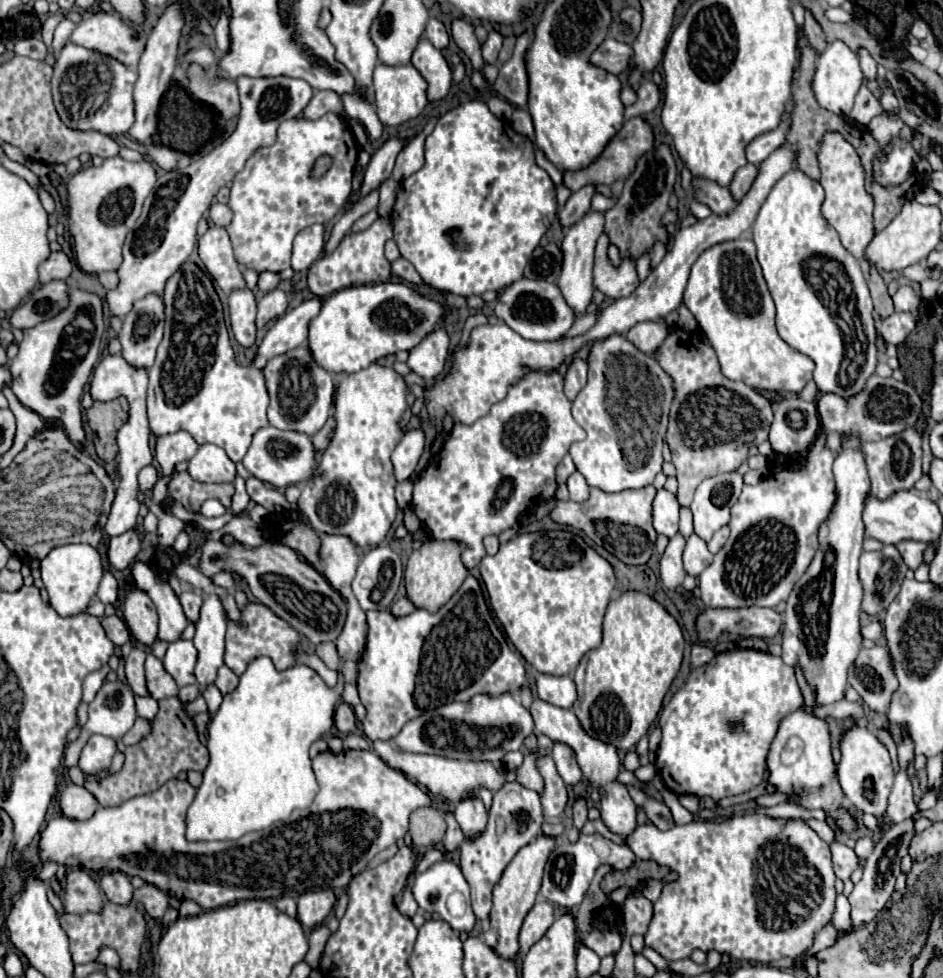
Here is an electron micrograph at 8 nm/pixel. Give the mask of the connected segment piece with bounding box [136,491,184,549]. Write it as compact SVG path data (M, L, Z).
M140 491L140 495L136 495L136 499L138 499L138 503L144 503L148 507L148 511L158 517L158 541L160 541L160 545L164 549L172 549L178 533L184 529L184 521L162 511L162 507L158 503L154 503L144 491Z

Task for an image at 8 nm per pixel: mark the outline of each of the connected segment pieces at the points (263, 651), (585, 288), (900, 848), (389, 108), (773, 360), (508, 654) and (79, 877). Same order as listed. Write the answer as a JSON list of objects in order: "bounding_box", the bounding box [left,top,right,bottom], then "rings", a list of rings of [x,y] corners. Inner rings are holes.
[{"bounding_box":[224,603,298,675],"rings":[[[248,603],[246,609],[242,611],[242,621],[244,627],[234,625],[232,621],[228,623],[228,633],[226,633],[226,655],[224,661],[226,665],[236,673],[242,675],[248,667],[248,663],[260,655],[266,655],[274,661],[278,669],[286,669],[294,665],[294,649],[298,647],[298,631],[292,629],[284,619],[276,617],[266,605],[260,603]]]},{"bounding_box":[558,213,604,317],"rings":[[[588,213],[584,215],[576,225],[572,225],[566,231],[566,237],[562,241],[562,251],[564,251],[564,265],[562,265],[562,275],[558,279],[558,287],[562,291],[562,297],[566,303],[572,307],[574,315],[580,317],[586,313],[590,301],[592,301],[592,265],[594,265],[594,245],[596,239],[600,237],[604,227],[604,215],[602,213]]]},{"bounding_box":[848,817,914,929],"rings":[[[908,817],[900,823],[896,823],[894,827],[890,827],[882,839],[876,843],[872,855],[866,859],[866,865],[864,865],[864,875],[862,875],[862,881],[854,887],[852,895],[848,897],[850,899],[850,905],[852,905],[852,927],[856,929],[860,923],[866,923],[866,921],[872,921],[880,911],[882,907],[886,905],[886,901],[890,899],[892,891],[894,891],[894,883],[896,883],[896,877],[900,875],[900,861],[902,857],[908,853],[908,847],[910,847],[910,841],[914,837],[914,819]]]},{"bounding_box":[372,65,428,127],"rings":[[[378,65],[374,69],[372,87],[374,87],[374,107],[378,113],[378,119],[390,127],[396,127],[410,119],[416,119],[428,103],[426,101],[426,81],[412,65],[400,65],[400,67]]]},{"bounding_box":[684,239,812,393],"rings":[[[734,239],[706,249],[692,265],[684,303],[716,351],[724,377],[760,391],[786,389],[788,393],[800,391],[812,379],[812,359],[784,343],[776,331],[774,301],[750,239]]]},{"bounding_box":[358,577,526,741],"rings":[[[474,577],[474,589],[460,589],[456,595],[436,613],[416,609],[412,615],[394,617],[388,609],[368,611],[366,647],[358,659],[358,693],[366,707],[366,719],[362,731],[368,739],[390,741],[406,721],[422,715],[428,709],[436,709],[452,701],[468,701],[474,695],[516,695],[526,685],[526,673],[520,657],[510,649],[502,629],[494,623],[486,599],[482,597],[480,583]]]},{"bounding_box":[60,869,104,913],"rings":[[[72,869],[66,873],[60,899],[64,913],[96,913],[104,905],[104,895],[100,893],[100,887],[82,869]]]}]

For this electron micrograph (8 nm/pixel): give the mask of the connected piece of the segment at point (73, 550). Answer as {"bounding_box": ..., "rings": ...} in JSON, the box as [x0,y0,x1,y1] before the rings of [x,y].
{"bounding_box":[42,545,102,617],"rings":[[[62,545],[42,559],[42,581],[50,595],[50,605],[60,617],[72,617],[86,611],[96,595],[98,583],[102,579],[102,557],[90,545]]]}

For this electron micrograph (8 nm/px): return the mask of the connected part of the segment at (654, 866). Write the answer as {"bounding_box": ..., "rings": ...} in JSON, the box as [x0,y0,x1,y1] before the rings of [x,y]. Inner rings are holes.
{"bounding_box":[600,861,670,895],"rings":[[[636,861],[630,869],[626,871],[610,871],[602,881],[600,887],[606,895],[610,895],[618,887],[638,887],[646,879],[658,879],[662,881],[670,873],[668,867],[662,867],[654,861]]]}

